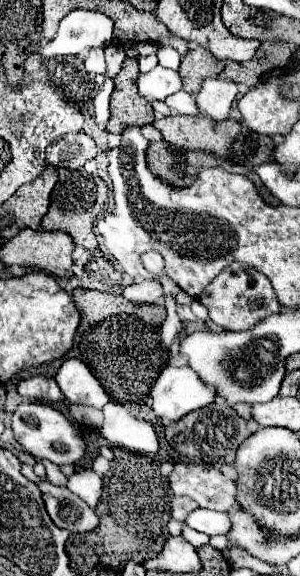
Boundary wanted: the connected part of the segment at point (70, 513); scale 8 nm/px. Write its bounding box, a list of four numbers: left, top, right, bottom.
[39,482,99,532]

